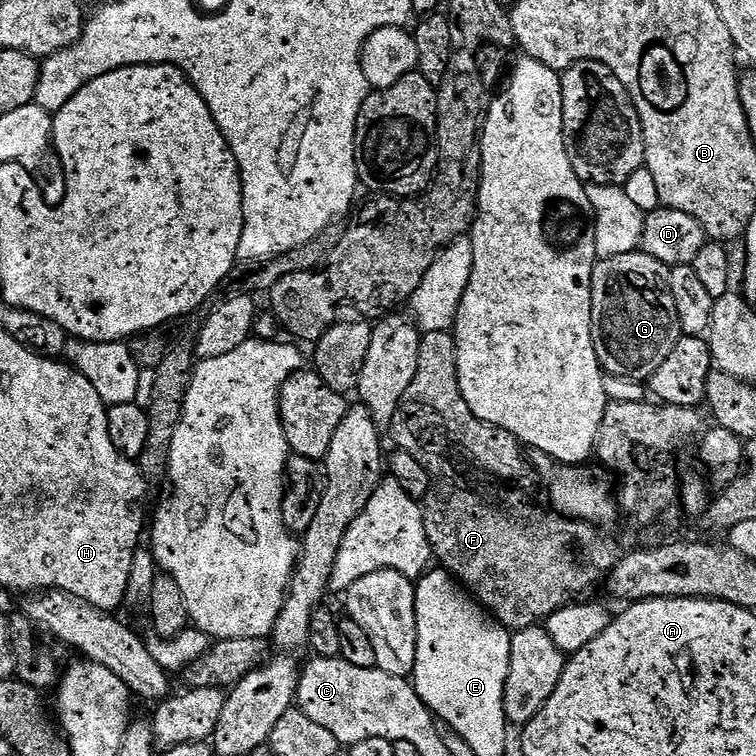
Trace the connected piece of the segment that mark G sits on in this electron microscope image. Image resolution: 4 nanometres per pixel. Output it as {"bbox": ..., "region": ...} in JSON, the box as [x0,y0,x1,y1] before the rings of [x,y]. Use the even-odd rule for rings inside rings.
{"bbox":[592,250,681,381],"region":[[[637,250],[630,254],[618,254],[609,260],[597,259],[592,275],[592,337],[596,343],[600,367],[609,377],[651,381],[658,366],[670,358],[670,350],[678,346],[681,335],[678,310],[668,285],[668,272],[666,266],[658,262],[658,258],[649,252]]]}

